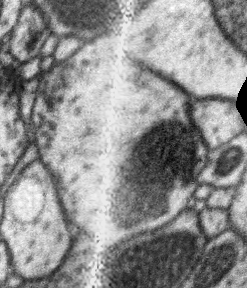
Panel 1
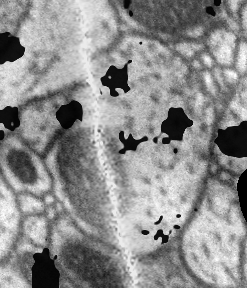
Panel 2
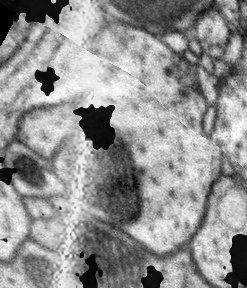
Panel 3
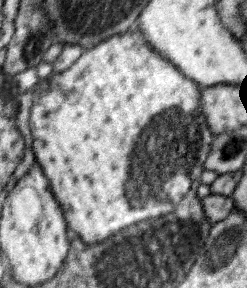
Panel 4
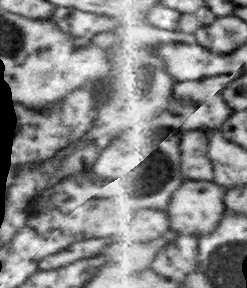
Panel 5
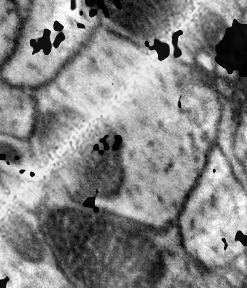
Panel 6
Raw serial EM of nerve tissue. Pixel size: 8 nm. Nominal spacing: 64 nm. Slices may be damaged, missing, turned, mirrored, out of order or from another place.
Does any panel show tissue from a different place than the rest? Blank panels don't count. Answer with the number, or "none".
5

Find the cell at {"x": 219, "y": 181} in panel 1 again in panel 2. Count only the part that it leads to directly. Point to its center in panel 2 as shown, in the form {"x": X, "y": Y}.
{"x": 25, "y": 172}

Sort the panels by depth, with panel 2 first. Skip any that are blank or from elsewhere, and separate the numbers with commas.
2, 3, 1, 4, 6

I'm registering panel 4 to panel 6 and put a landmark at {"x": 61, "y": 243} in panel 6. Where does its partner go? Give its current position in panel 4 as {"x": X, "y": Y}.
{"x": 189, "y": 249}

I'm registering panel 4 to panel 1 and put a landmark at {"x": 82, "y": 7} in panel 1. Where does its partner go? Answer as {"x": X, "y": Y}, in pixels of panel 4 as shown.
{"x": 79, "y": 18}

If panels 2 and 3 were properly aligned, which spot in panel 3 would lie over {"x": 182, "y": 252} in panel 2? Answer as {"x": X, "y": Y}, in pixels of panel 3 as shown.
{"x": 195, "y": 260}

